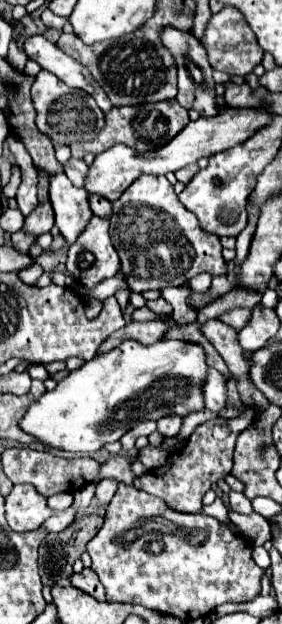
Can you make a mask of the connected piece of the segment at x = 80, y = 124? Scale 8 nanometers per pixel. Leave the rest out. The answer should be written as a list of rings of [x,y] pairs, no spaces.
[[[40,70],[32,84],[32,102],[36,108],[36,126],[42,134],[50,136],[54,146],[88,142],[104,128],[104,114],[92,100],[92,96],[80,88],[70,88],[54,74]]]

